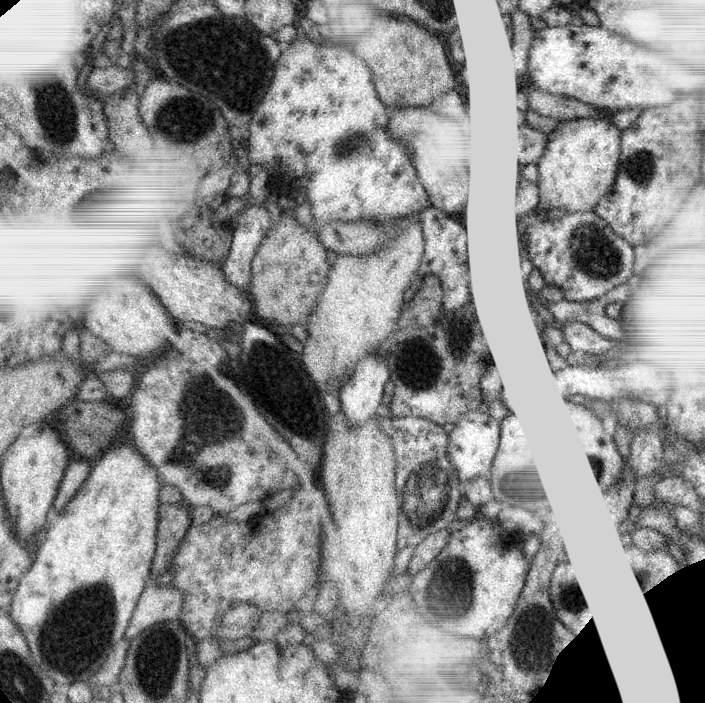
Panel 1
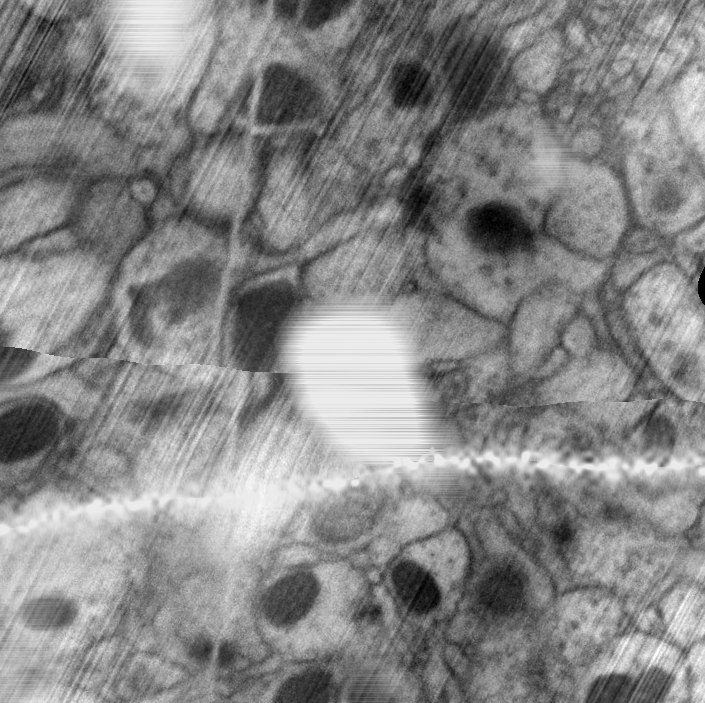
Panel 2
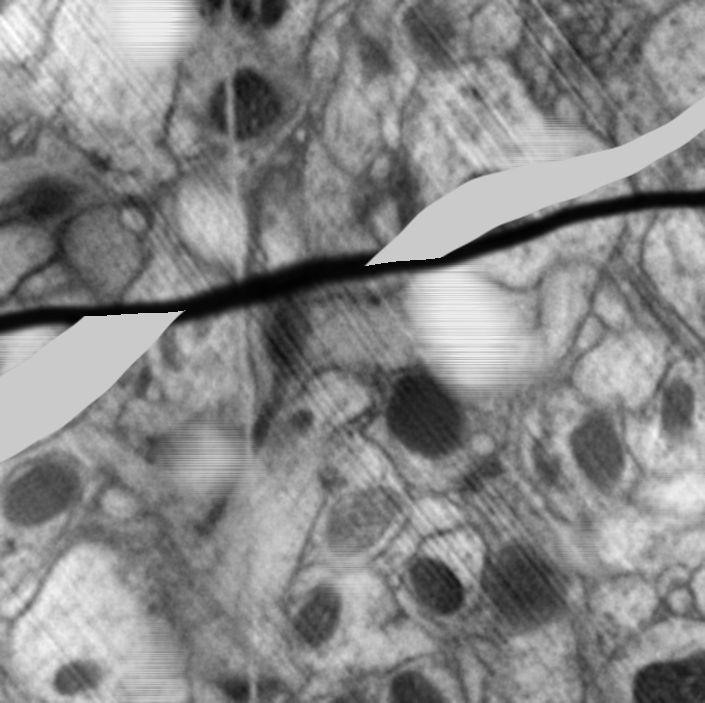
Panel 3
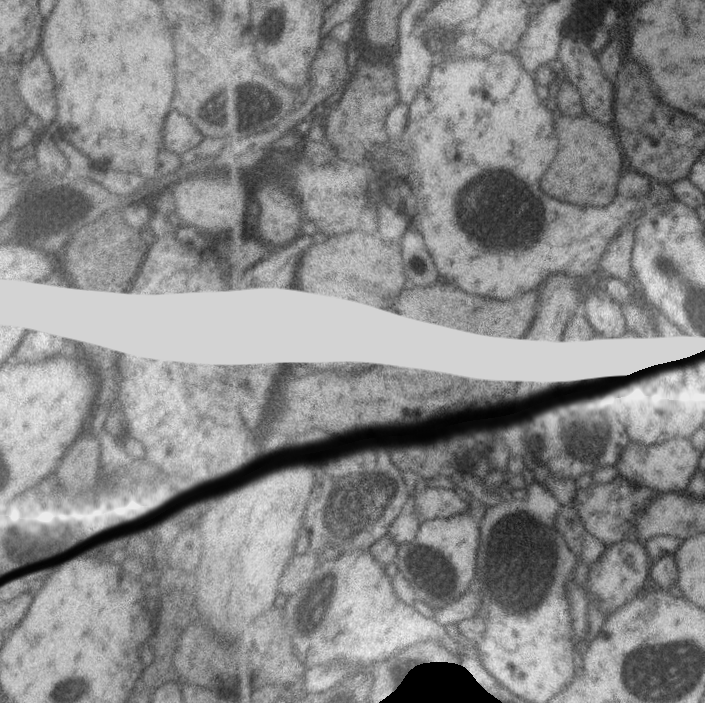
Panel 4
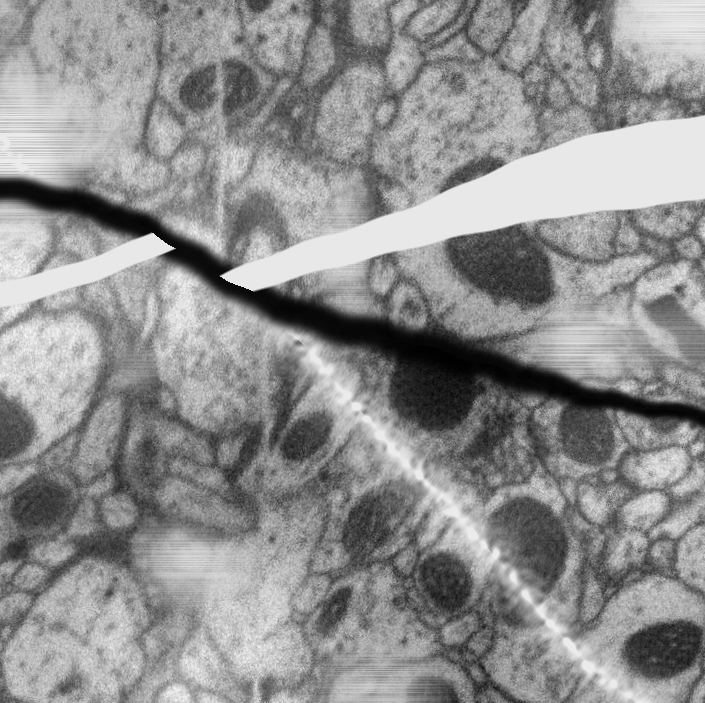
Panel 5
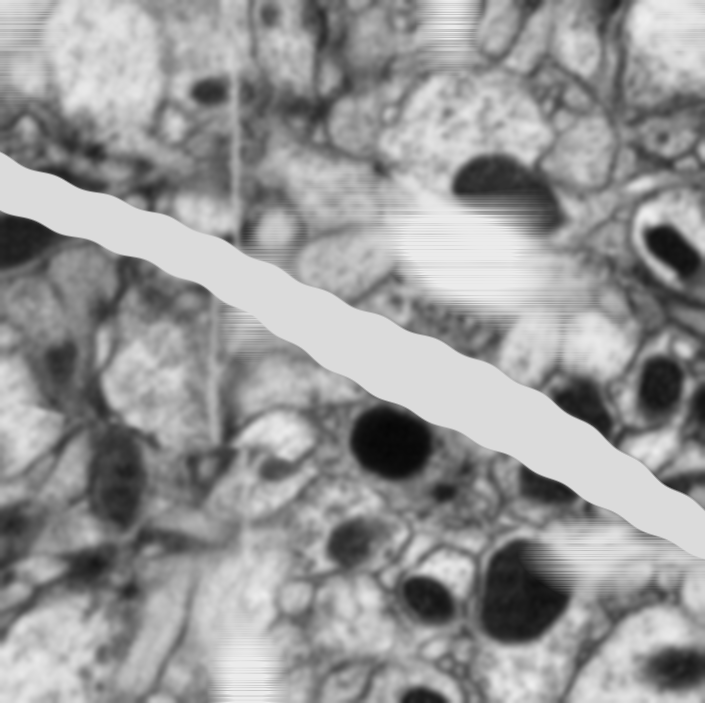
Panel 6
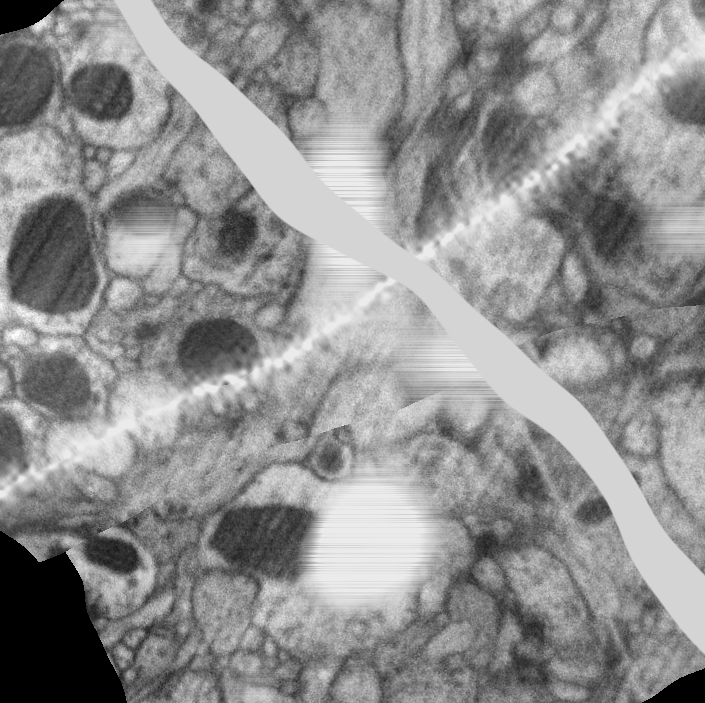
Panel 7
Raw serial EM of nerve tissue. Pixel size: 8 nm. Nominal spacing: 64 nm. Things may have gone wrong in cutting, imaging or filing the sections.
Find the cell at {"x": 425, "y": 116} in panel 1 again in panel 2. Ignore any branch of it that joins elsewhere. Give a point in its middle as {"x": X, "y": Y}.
{"x": 540, "y": 324}

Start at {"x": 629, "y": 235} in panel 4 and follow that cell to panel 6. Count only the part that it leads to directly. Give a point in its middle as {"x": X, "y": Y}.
{"x": 610, "y": 240}

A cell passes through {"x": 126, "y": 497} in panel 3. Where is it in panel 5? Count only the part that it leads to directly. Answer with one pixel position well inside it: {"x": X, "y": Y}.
{"x": 118, "y": 512}

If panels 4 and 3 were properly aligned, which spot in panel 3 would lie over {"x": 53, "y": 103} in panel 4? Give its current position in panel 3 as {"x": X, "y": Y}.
{"x": 54, "y": 106}

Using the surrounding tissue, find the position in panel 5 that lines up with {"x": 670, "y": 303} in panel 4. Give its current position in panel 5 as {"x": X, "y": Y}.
{"x": 668, "y": 344}

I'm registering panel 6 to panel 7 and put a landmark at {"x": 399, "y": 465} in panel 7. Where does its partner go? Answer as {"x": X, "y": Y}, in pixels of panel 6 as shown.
{"x": 359, "y": 213}

